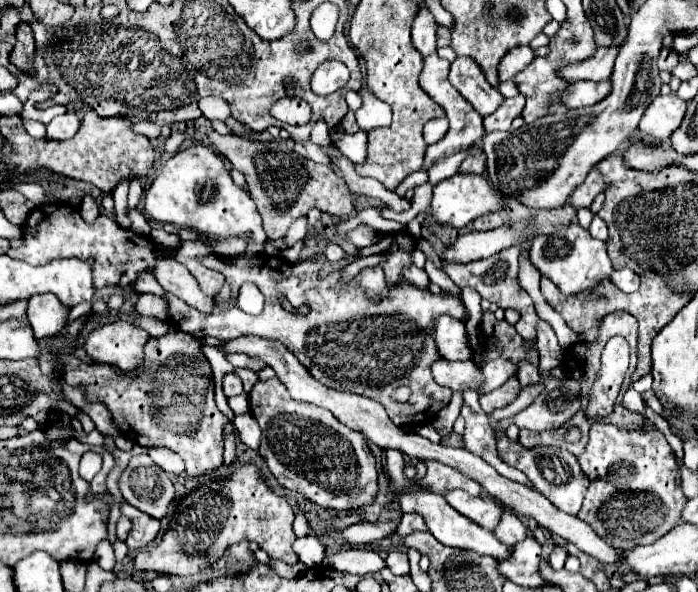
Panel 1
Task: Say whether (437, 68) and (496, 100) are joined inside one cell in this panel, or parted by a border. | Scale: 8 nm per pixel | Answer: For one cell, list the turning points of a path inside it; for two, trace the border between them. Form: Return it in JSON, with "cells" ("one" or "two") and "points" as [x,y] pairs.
{"cells":"two","points":[[451,64],[448,76],[450,84],[454,86],[454,88],[458,90],[458,92],[462,94],[462,96],[466,98],[466,100],[484,117]]}

